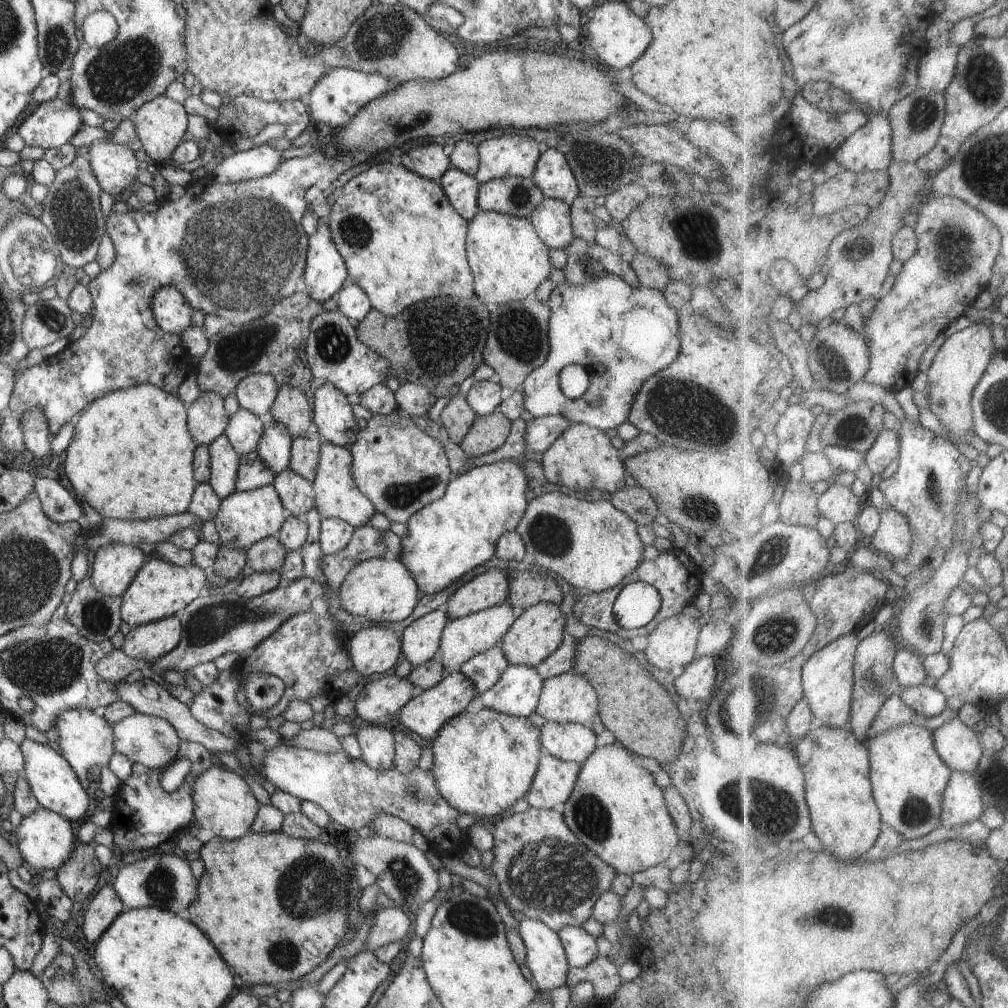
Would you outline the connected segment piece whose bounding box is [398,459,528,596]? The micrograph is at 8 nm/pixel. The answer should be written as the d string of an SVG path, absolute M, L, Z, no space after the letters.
M502 459L493 464L470 468L465 473L454 476L442 498L415 512L407 520L408 534L400 538L402 553L398 559L410 570L418 590L423 590L426 596L438 594L470 570L492 560L496 556L498 538L506 532L515 530L527 509L526 486L528 478L524 470L514 462L514 459Z

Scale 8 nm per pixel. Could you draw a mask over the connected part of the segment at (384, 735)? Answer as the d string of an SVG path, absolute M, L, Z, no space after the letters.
M360 722L354 728L354 733L360 745L361 759L374 770L392 768L396 746L393 727L382 727Z

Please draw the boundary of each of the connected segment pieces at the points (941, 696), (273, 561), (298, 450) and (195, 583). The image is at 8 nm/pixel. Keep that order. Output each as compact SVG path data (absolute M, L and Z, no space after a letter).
M920 684L918 686L908 686L908 688L902 687L899 695L916 712L920 712L924 716L930 716L930 718L943 714L944 710L948 708L948 696L937 686Z
M270 536L252 544L246 551L247 565L254 572L279 571L284 564L287 550L278 537Z
M315 430L293 438L289 468L312 482L316 478L321 444L319 433Z
M154 558L142 565L121 596L121 618L128 626L136 627L175 615L195 598L202 596L200 591L206 586L207 578L208 573L194 563L184 567Z

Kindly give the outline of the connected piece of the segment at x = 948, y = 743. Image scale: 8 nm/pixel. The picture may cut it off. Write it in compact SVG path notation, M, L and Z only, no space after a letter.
M962 719L952 720L935 732L936 746L944 762L958 772L975 772L986 756L981 735Z

